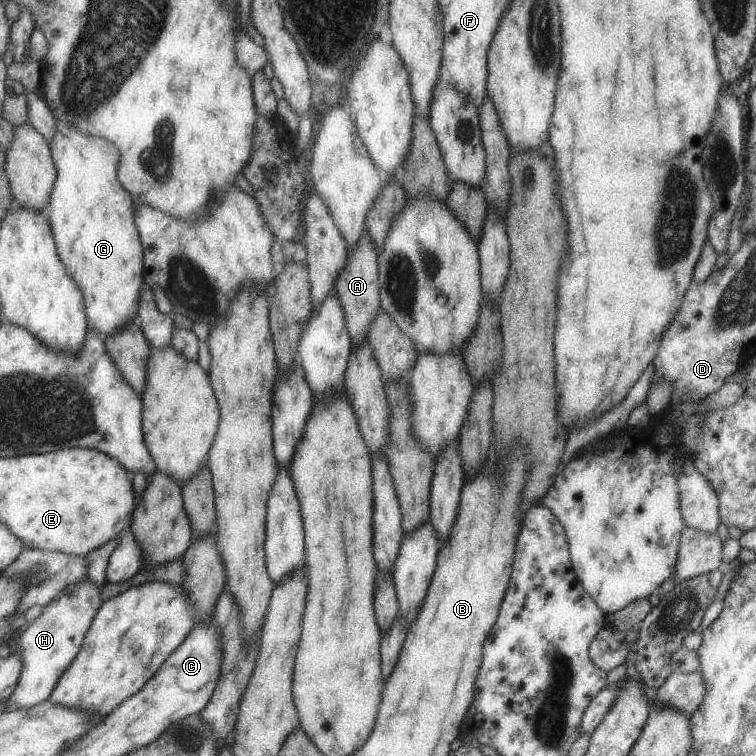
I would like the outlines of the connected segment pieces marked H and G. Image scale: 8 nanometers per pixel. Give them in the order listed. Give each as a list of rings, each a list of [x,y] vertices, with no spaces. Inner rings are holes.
[[[89,578],[65,586],[49,604],[43,606],[41,613],[31,624],[25,624],[20,629],[21,672],[11,696],[7,698],[7,710],[29,708],[48,700],[59,676],[79,652],[85,633],[99,606],[103,604],[100,594],[103,586],[104,584],[95,585]]]
[[[54,118],[54,134],[46,140],[55,166],[55,182],[45,215],[59,260],[75,280],[84,300],[89,330],[113,336],[137,319],[143,276],[143,249],[133,220],[134,205],[117,178],[117,147],[101,138],[81,134]]]

